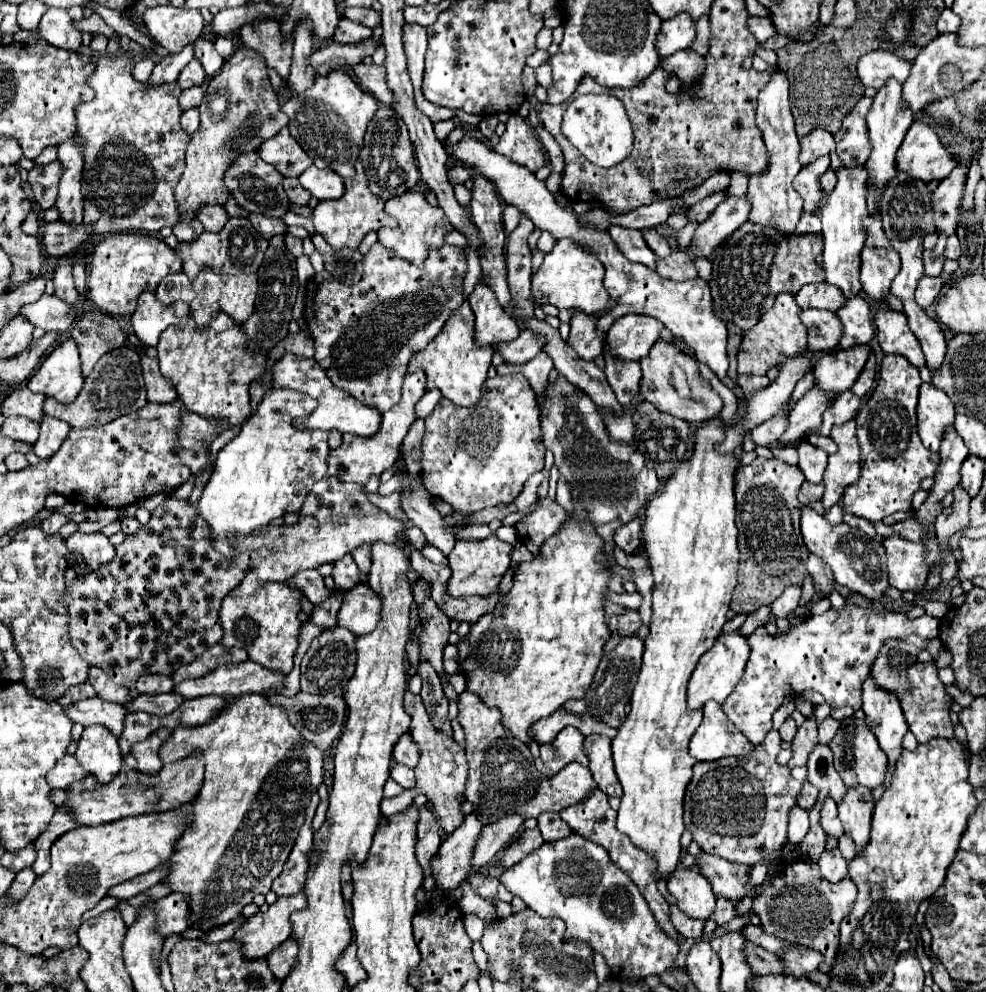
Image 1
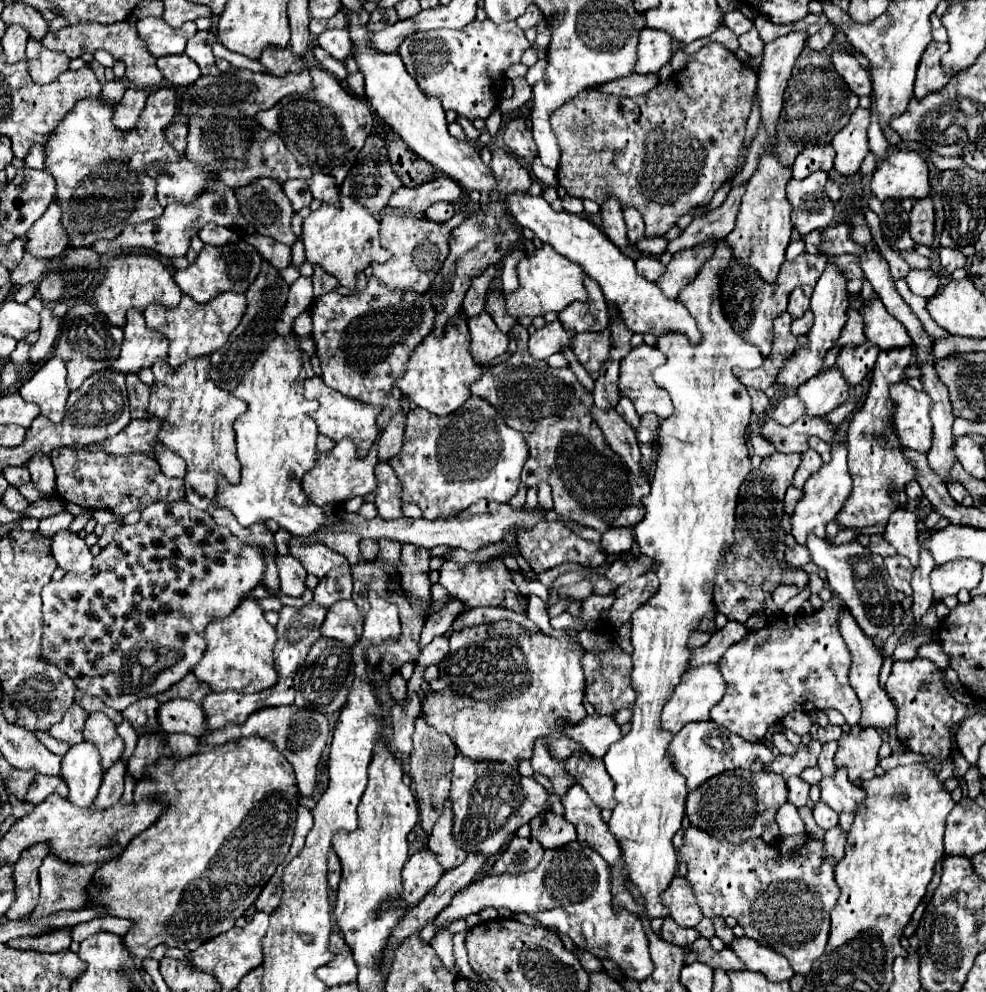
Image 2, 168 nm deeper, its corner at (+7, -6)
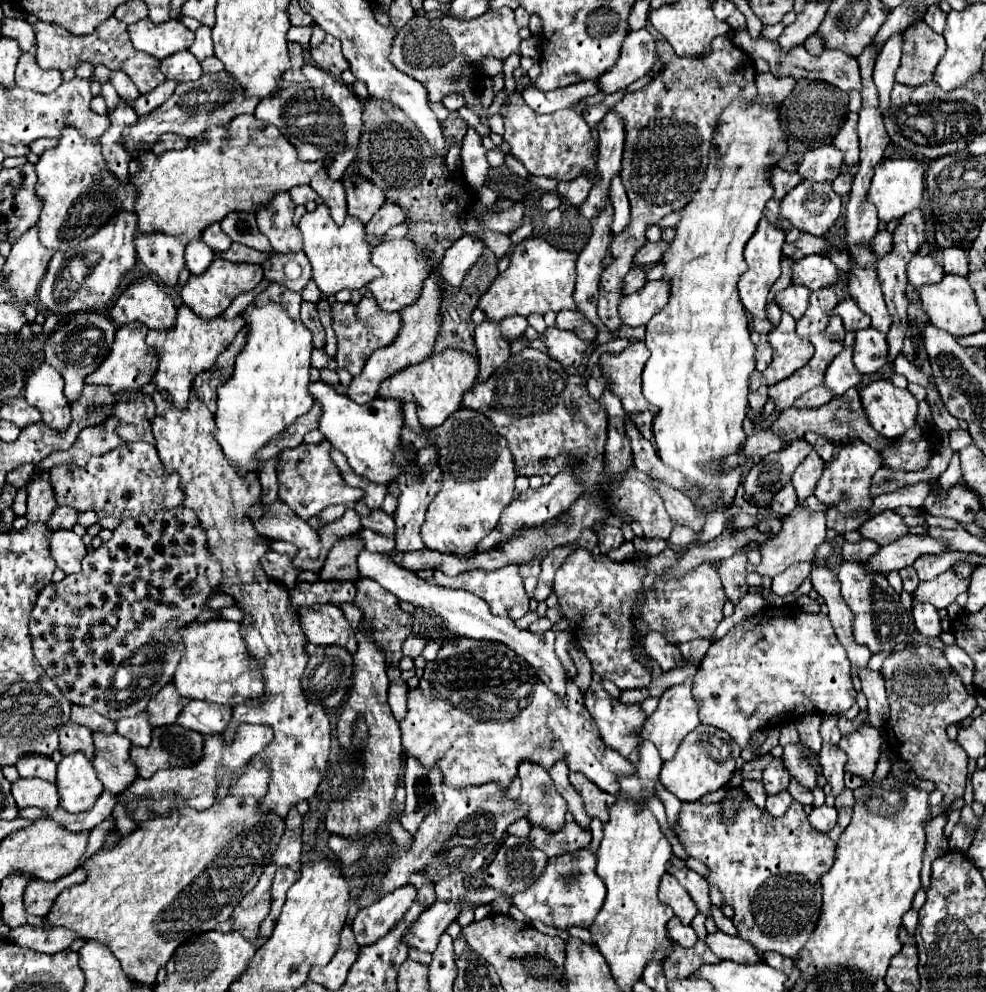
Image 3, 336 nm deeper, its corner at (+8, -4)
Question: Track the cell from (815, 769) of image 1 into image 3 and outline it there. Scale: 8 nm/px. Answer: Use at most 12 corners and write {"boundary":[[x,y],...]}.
{"boundary":[[830,716],[822,722],[820,734],[826,744],[840,742],[838,718]]}

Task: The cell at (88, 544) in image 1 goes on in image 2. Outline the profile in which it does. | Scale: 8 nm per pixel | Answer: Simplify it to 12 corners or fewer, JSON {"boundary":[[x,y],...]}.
{"boundary":[[67,530],[53,536],[51,552],[65,572],[93,562],[85,540]]}

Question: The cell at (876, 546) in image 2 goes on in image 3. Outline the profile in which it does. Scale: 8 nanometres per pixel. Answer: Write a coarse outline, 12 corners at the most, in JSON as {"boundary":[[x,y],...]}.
{"boundary":[[844,542],[840,562],[864,562],[880,546]]}

